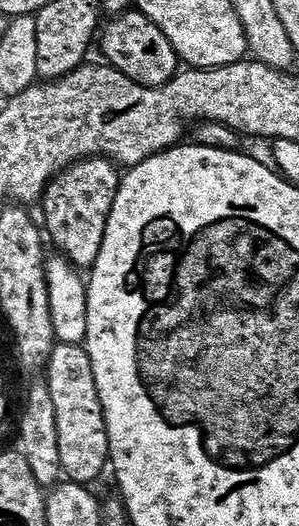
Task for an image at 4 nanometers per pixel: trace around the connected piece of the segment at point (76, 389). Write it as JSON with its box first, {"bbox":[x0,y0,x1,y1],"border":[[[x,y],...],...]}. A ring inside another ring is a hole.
{"bbox":[43,343,110,485],"border":[[[54,343],[43,377],[49,384],[55,404],[62,473],[77,484],[92,485],[92,480],[99,479],[104,468],[106,471],[110,459],[105,411],[100,404],[95,370],[91,366],[88,351],[80,344]]]}

